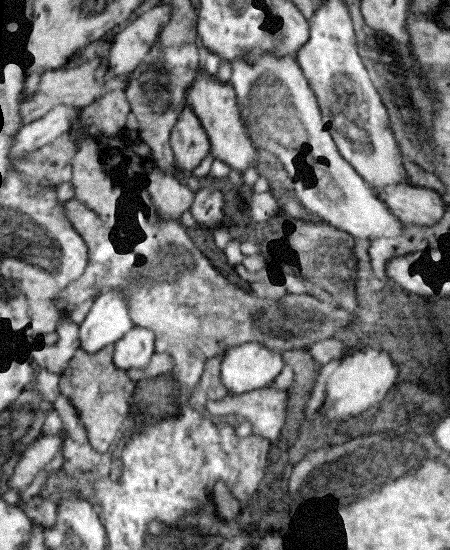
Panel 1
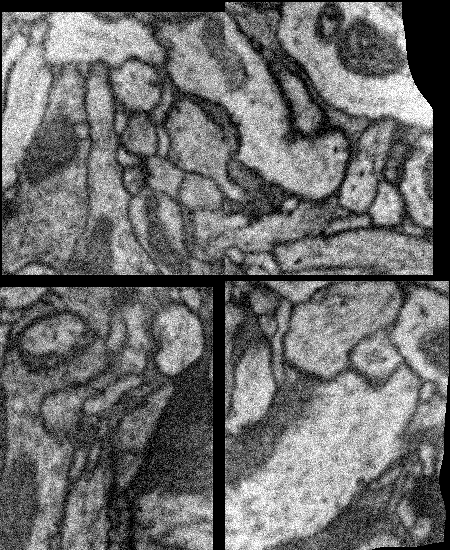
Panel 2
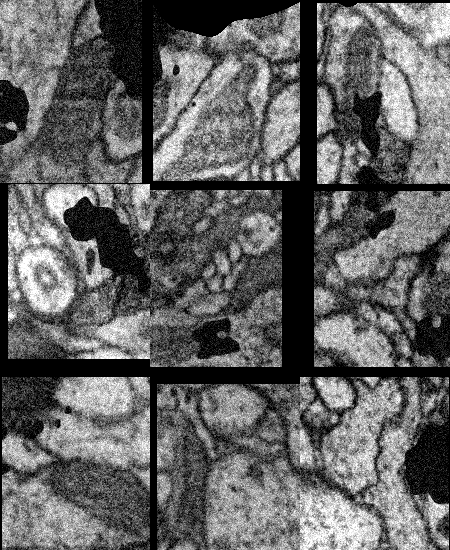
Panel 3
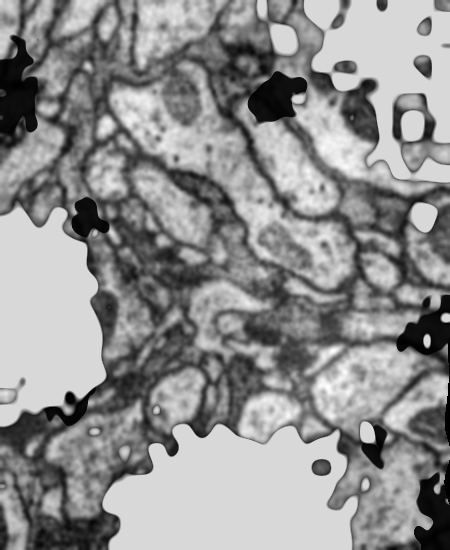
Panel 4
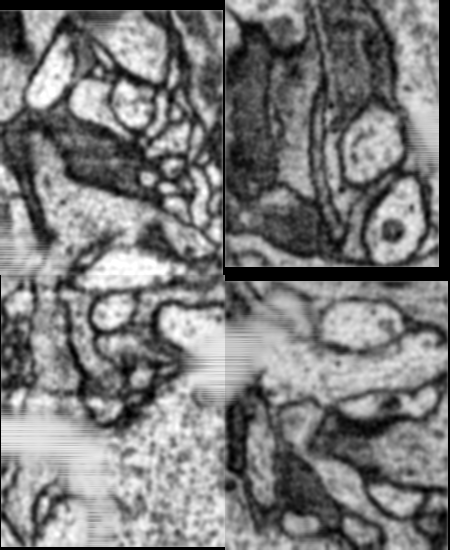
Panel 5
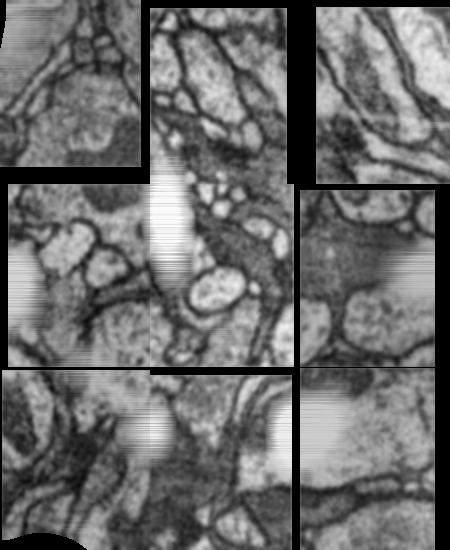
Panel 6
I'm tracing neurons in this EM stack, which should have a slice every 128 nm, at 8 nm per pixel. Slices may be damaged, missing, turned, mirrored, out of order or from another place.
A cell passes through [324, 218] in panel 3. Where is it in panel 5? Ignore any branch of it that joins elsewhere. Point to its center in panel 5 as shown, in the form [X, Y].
[90, 99]

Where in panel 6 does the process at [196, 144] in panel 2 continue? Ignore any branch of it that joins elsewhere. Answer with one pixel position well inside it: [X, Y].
[210, 78]

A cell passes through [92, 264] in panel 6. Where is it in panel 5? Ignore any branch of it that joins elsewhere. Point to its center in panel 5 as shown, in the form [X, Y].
[111, 314]

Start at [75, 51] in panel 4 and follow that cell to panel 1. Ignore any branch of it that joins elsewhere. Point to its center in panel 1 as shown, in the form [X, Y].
[76, 86]

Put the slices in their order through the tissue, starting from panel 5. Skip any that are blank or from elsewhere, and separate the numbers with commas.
5, 3, 1, 6, 4, 2

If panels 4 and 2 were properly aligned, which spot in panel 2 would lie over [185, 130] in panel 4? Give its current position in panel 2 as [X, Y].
[214, 52]

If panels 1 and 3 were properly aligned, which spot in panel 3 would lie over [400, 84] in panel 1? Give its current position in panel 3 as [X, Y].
[80, 89]

